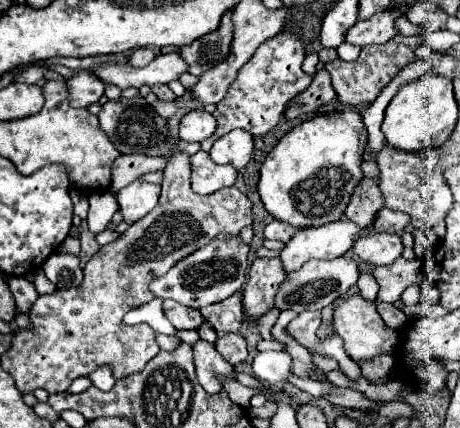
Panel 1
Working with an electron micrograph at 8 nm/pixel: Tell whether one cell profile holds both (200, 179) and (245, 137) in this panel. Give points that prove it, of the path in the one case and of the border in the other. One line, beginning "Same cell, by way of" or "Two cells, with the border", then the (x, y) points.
Two cells, with the border (209, 153), (211, 160), (213, 160), (215, 164), (229, 165), (233, 168), (236, 168), (239, 172)

